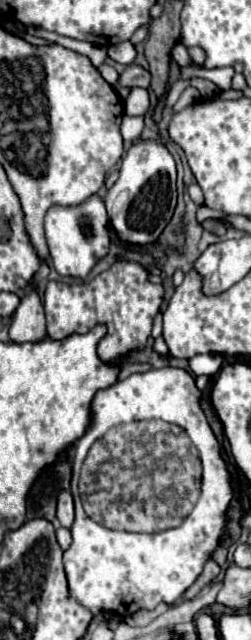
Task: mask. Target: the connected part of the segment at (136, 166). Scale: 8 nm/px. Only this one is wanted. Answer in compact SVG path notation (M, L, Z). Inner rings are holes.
M136 140L124 154L120 178L106 194L104 202L108 208L110 224L120 236L120 240L140 246L154 242L168 224L176 206L176 164L168 148L156 140ZM118 198L126 198L124 208L128 210L114 208Z

